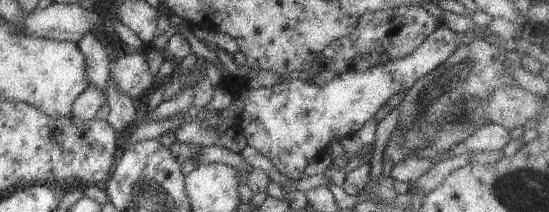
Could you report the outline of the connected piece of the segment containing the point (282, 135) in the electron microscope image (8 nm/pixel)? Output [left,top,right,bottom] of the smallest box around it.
[236,24,461,180]

